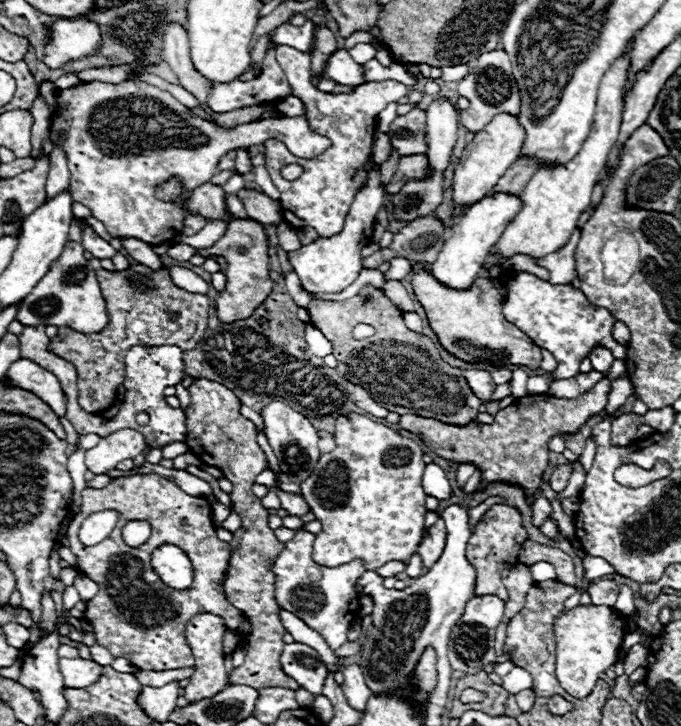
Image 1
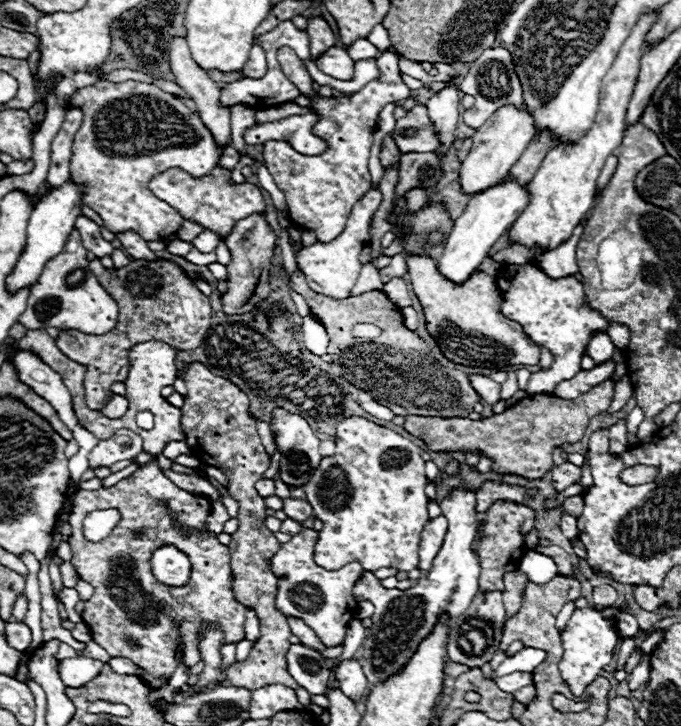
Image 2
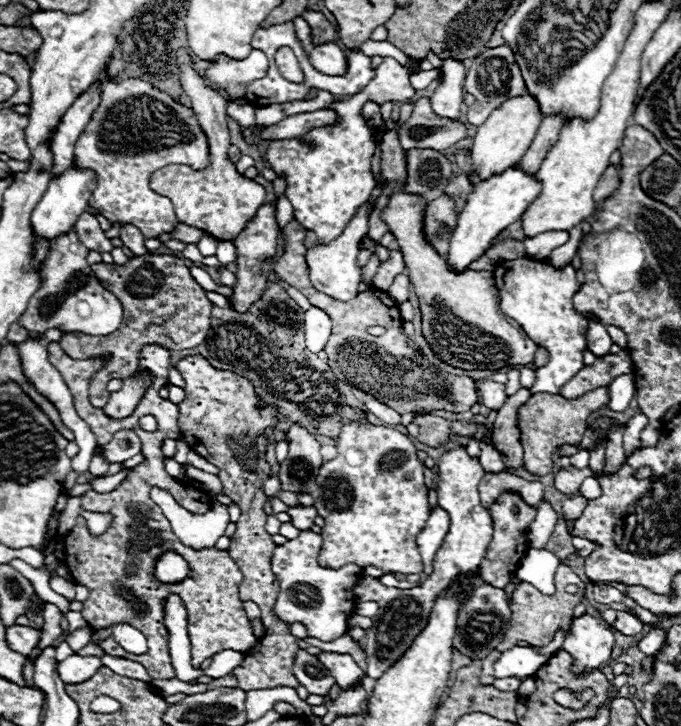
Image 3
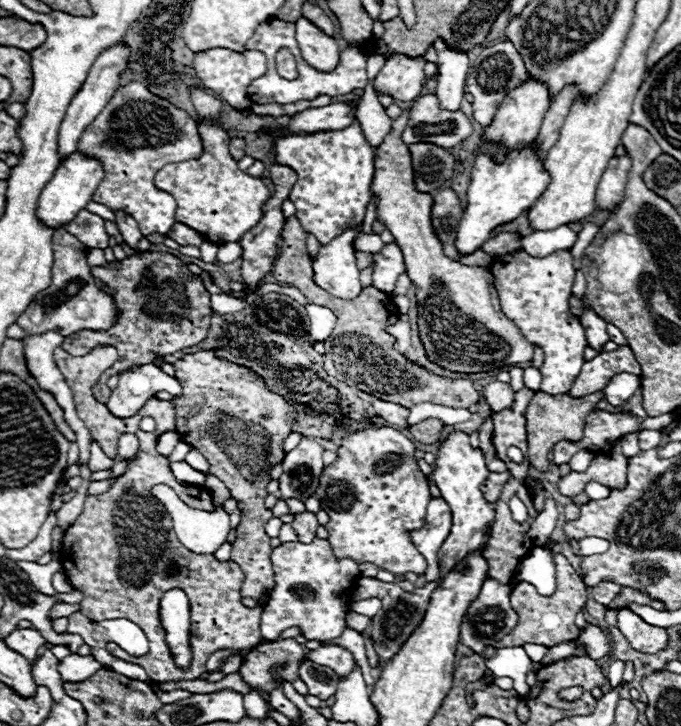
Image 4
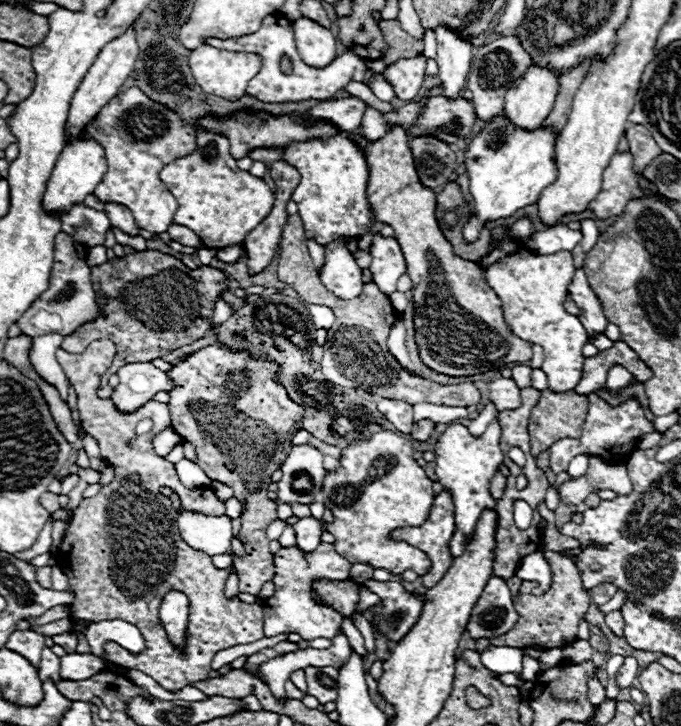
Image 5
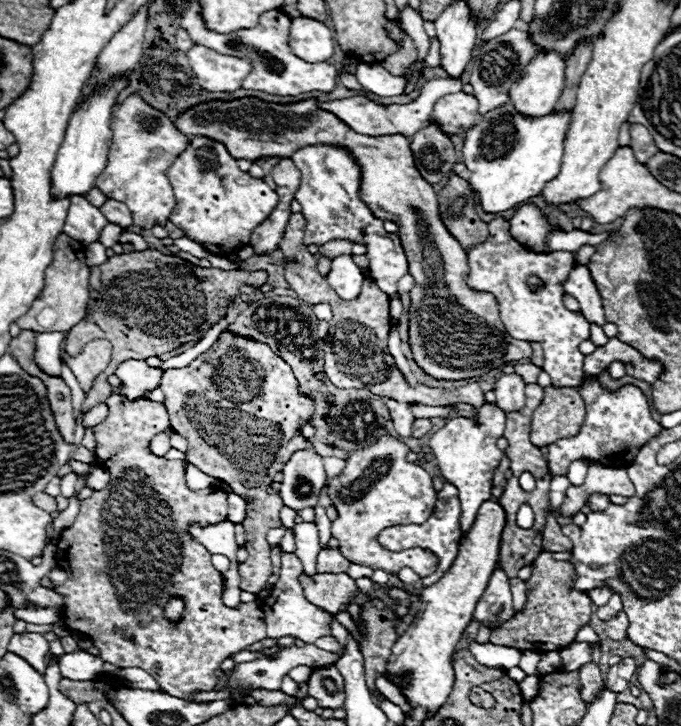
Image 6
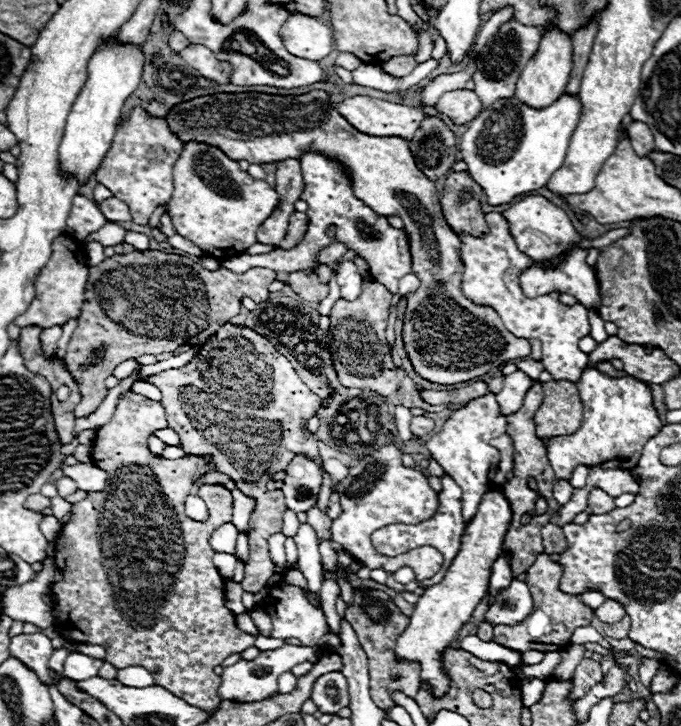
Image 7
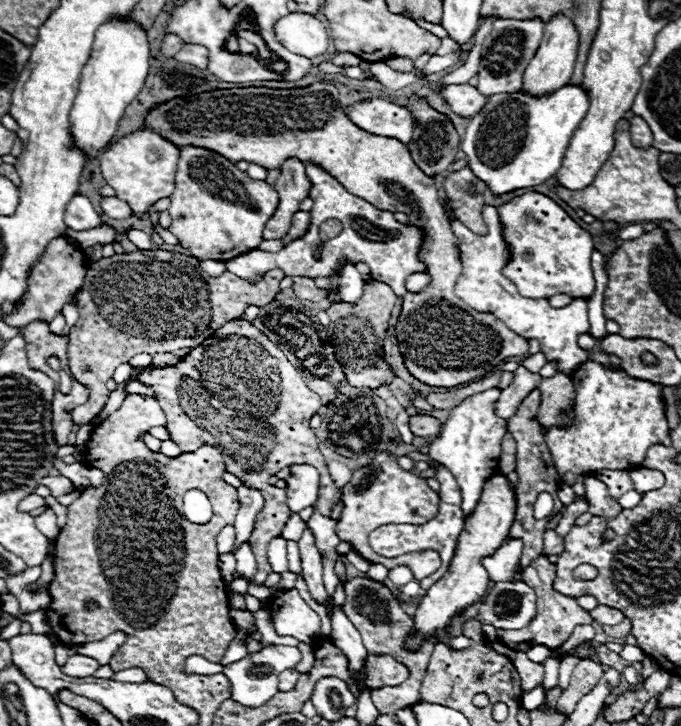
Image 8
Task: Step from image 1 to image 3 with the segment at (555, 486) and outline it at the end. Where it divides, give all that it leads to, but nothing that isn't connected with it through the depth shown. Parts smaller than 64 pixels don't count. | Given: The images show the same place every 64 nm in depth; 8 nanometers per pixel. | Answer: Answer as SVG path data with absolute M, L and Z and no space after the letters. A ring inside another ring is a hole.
M568 466L566 468L560 468L556 474L554 474L554 486L560 490L560 492L578 492L582 480L586 476L592 476L592 470L586 468L586 470L578 470L574 466Z

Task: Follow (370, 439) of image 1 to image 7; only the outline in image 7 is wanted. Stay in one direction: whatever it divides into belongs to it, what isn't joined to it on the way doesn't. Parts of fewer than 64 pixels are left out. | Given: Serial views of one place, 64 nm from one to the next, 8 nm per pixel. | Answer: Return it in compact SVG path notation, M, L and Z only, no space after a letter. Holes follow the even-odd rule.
M394 444L380 446L374 454L366 454L360 458L356 468L348 470L348 476L334 486L334 494L338 496L338 504L342 514L332 520L330 532L332 540L342 544L344 552L348 552L354 560L362 562L368 568L384 568L388 574L396 572L402 566L414 570L416 580L424 580L434 576L440 570L442 554L434 548L418 548L398 556L384 556L374 550L370 542L370 534L388 524L418 524L434 516L438 508L438 494L430 488L428 476L416 468L406 468L402 464L402 450Z

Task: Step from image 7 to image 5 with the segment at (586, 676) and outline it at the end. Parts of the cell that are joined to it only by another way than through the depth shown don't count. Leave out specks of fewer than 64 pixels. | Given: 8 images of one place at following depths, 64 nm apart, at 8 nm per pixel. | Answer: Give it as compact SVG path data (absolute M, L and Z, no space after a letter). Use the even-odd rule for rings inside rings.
M594 678L594 680L588 682L588 696L590 696L592 704L600 704L604 700L604 696L606 696L604 694L604 686L600 684L598 678Z

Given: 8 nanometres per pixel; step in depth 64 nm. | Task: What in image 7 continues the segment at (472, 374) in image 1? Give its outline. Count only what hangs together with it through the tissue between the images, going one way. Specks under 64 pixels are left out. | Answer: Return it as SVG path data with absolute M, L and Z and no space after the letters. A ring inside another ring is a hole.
M516 370L514 374L504 376L504 386L502 390L496 394L496 402L502 410L502 414L514 414L520 410L524 396L528 392L528 388L534 384L534 380L530 380L524 372Z

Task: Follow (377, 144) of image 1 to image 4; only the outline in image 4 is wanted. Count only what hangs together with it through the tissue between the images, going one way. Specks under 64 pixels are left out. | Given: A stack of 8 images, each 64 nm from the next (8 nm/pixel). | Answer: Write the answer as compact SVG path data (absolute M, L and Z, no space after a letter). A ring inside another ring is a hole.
M402 108L398 120L392 122L392 130L376 148L372 192L378 196L376 218L394 234L394 240L404 254L406 274L416 286L418 330L428 358L452 372L490 372L530 362L536 346L502 314L490 270L464 266L444 256L442 244L430 222L432 196L414 188L410 152L402 142L402 130L408 120L410 108Z

